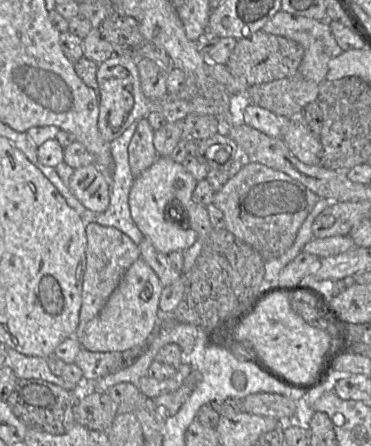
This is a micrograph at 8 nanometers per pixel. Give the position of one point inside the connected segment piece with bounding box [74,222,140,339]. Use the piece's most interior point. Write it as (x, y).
(109, 253)

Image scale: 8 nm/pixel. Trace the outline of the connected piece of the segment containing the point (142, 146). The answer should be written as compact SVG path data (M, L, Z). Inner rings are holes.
M147 117L138 120L137 128L128 146L129 164L134 177L138 177L148 169L159 157L153 144L153 138L154 130Z

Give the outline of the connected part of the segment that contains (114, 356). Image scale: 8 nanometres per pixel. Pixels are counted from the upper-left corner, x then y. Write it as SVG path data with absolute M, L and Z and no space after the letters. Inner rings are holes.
M83 347L77 353L74 363L82 370L85 380L96 380L125 368L122 352L92 352Z

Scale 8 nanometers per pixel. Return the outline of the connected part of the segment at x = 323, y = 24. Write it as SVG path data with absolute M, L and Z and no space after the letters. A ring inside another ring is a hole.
M280 10L263 26L262 30L289 38L302 45L304 56L298 69L298 75L318 84L321 84L326 78L329 61L343 52L334 38L327 20L315 20Z

